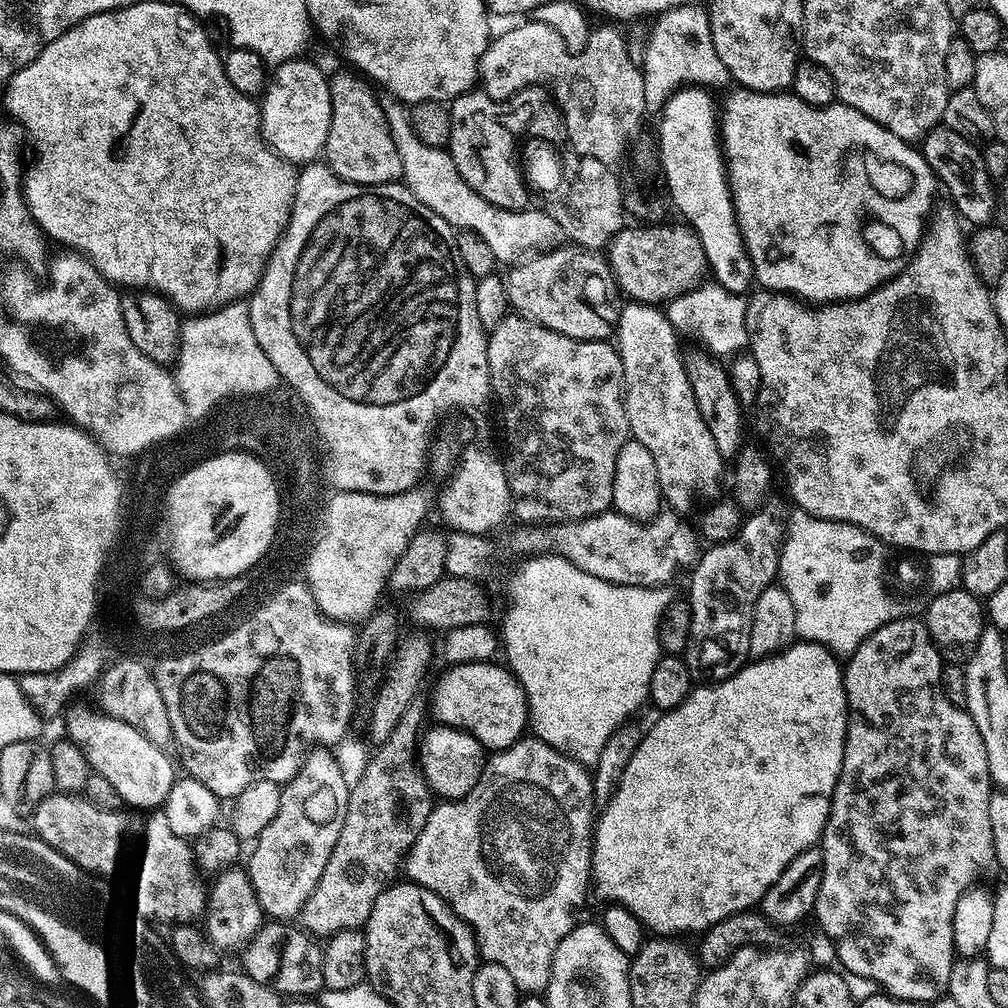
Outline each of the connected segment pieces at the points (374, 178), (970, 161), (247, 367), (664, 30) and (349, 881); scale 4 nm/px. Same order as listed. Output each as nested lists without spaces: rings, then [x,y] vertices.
[[[347,71],[331,73],[328,82],[332,117],[330,130],[326,134],[323,159],[332,173],[346,182],[395,184],[403,177],[404,171],[398,146],[394,146],[394,138],[388,133],[384,104],[376,97],[377,89],[367,79]]]
[[[943,126],[931,128],[922,137],[924,161],[930,166],[937,181],[948,191],[952,199],[951,207],[958,213],[961,221],[972,226],[983,226],[993,223],[992,215],[998,205],[998,188],[992,175],[986,170],[983,151],[973,141],[962,138],[962,134]]]
[[[244,302],[226,304],[222,308],[193,315],[181,323],[180,351],[174,375],[180,396],[190,405],[192,412],[206,410],[208,403],[223,392],[252,388],[259,394],[273,391],[278,384],[274,366],[270,358],[266,358],[266,350],[262,350],[262,346],[258,346],[258,338],[254,338],[248,305]]]
[[[689,4],[661,13],[655,19],[650,42],[642,59],[643,100],[649,115],[662,112],[670,97],[685,86],[703,86],[710,90],[727,89],[731,83],[729,68],[724,66],[714,47],[708,11]]]
[[[420,698],[410,702],[399,719],[398,726],[391,731],[390,738],[371,753],[361,781],[351,788],[341,833],[338,834],[338,840],[316,888],[306,899],[298,915],[303,930],[316,938],[327,938],[347,928],[363,929],[370,918],[370,910],[374,910],[374,902],[378,902],[378,894],[382,894],[397,879],[396,871],[401,871],[402,861],[430,818],[434,807],[434,793],[428,787],[418,759],[422,729],[425,727],[424,706],[426,710],[426,704]]]

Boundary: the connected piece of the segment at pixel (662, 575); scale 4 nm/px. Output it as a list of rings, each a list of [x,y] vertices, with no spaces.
[[[609,510],[571,524],[557,524],[547,530],[520,530],[516,544],[524,554],[561,556],[578,570],[594,574],[611,584],[626,586],[663,587],[669,585],[678,570],[687,571],[700,556],[699,537],[675,511],[664,510],[651,520],[631,520],[618,511]]]

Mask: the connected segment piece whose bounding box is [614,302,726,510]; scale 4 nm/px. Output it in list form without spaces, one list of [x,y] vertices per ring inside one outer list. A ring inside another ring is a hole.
[[[628,302],[621,307],[614,343],[622,362],[622,399],[628,419],[628,431],[631,439],[642,442],[642,446],[650,450],[650,458],[654,458],[654,466],[658,469],[660,495],[672,510],[686,507],[690,496],[695,492],[714,491],[720,480],[720,471],[726,464],[725,457],[718,454],[718,446],[714,446],[714,438],[710,438],[710,430],[706,430],[706,422],[702,422],[702,414],[698,414],[698,402],[694,402],[694,390],[688,377],[688,365],[685,357],[680,357],[679,339],[681,337],[676,328],[668,320],[667,311],[661,310],[657,305]]]

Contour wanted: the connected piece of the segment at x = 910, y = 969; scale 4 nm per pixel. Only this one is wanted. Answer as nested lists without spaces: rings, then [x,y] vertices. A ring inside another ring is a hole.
[[[893,618],[888,624],[883,624],[878,630],[874,630],[874,634],[870,634],[858,646],[858,650],[854,650],[847,657],[846,663],[843,665],[844,670],[844,689],[846,690],[846,698],[848,699],[848,733],[846,734],[846,742],[844,743],[844,757],[842,758],[842,770],[838,782],[832,791],[832,812],[828,815],[828,821],[824,827],[824,834],[819,841],[818,847],[824,854],[824,877],[818,886],[818,898],[816,899],[816,907],[814,909],[814,920],[820,923],[820,928],[826,935],[832,939],[834,954],[842,962],[842,966],[846,971],[852,971],[862,978],[872,979],[887,995],[898,998],[899,1000],[919,1000],[927,1002],[927,1000],[936,1000],[942,997],[948,990],[948,979],[950,978],[951,966],[954,961],[954,949],[952,946],[952,915],[954,914],[954,906],[958,902],[958,898],[965,888],[973,883],[972,878],[976,871],[983,866],[987,860],[993,859],[992,850],[992,827],[990,826],[990,818],[988,817],[988,803],[994,795],[994,785],[991,780],[990,770],[987,769],[986,747],[983,745],[982,735],[979,734],[978,726],[972,721],[971,714],[958,706],[954,706],[944,696],[944,685],[942,683],[942,657],[936,649],[936,643],[930,638],[928,628],[924,625],[923,619],[904,620],[905,618]]]

